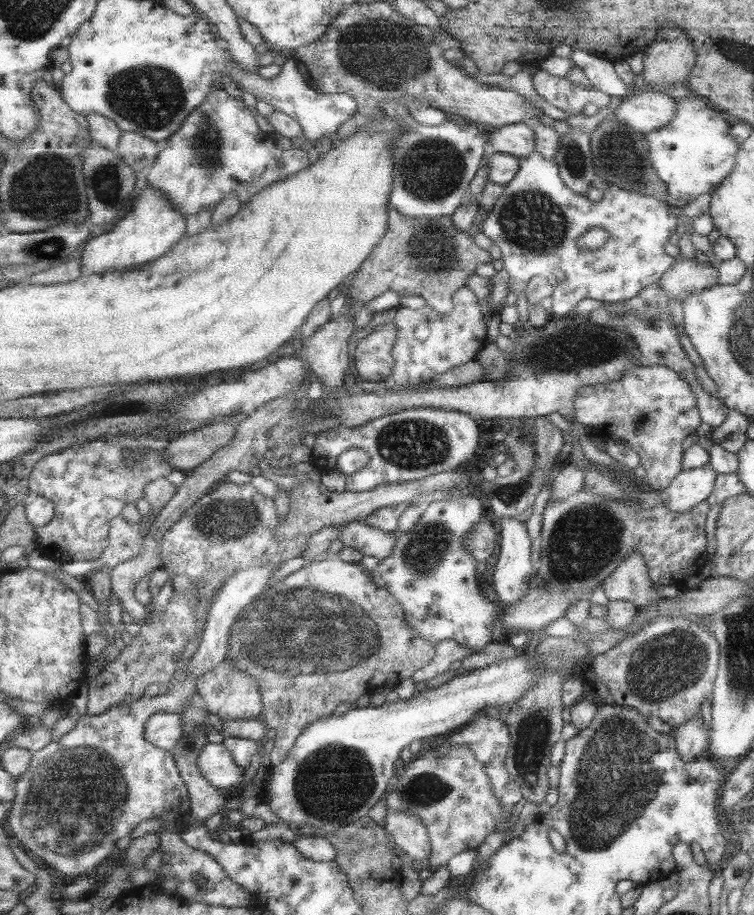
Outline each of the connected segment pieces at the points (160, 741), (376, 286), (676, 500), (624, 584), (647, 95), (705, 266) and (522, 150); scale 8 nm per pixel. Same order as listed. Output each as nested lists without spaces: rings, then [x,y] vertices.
[[[161,711],[148,718],[145,738],[155,746],[172,751],[184,734],[184,721],[178,711]]]
[[[391,208],[389,230],[384,240],[354,273],[348,286],[348,304],[357,307],[393,290],[401,298],[420,296],[436,312],[449,314],[454,309],[455,293],[467,287],[468,282],[478,274],[479,264],[493,260],[486,249],[477,246],[475,240],[456,225],[452,216],[438,220],[411,218]]]
[[[711,464],[703,468],[683,470],[671,486],[660,490],[665,506],[679,514],[690,512],[712,496],[717,476],[719,474]]]
[[[633,553],[603,584],[610,601],[628,600],[637,608],[647,608],[668,596],[651,580],[641,553]]]
[[[637,87],[608,117],[617,117],[618,121],[648,135],[674,119],[677,105],[678,100],[667,93]]]
[[[676,258],[676,262],[661,277],[660,285],[669,300],[685,301],[692,294],[719,285],[720,270],[708,263],[688,258]]]
[[[519,122],[489,129],[488,135],[489,147],[495,153],[507,153],[522,159],[536,151],[536,136],[530,124]]]

